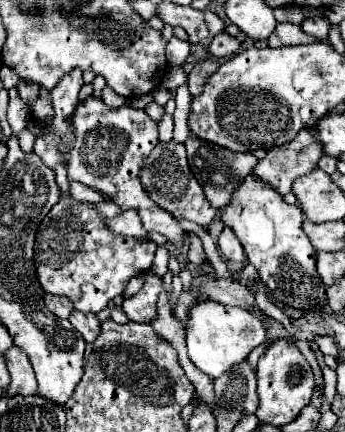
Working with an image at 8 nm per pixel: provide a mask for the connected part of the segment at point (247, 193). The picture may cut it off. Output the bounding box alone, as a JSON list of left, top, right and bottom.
[221,174,327,310]

